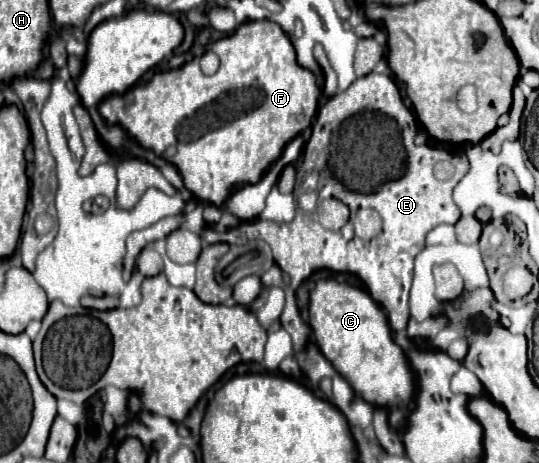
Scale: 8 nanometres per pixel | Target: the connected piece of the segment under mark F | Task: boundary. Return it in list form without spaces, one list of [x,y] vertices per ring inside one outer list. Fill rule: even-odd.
[[[272,20],[244,22],[244,24],[240,24],[230,36],[224,36],[224,38],[220,38],[220,40],[216,40],[216,42],[212,42],[212,44],[206,44],[206,48],[214,50],[214,52],[218,54],[218,58],[220,58],[220,68],[218,68],[216,76],[204,76],[202,70],[200,70],[200,66],[198,66],[198,58],[194,56],[190,62],[182,64],[182,66],[176,68],[176,70],[158,70],[158,72],[152,76],[150,82],[146,82],[144,86],[134,86],[132,90],[128,90],[126,96],[108,96],[106,100],[100,102],[98,110],[100,110],[100,114],[104,116],[104,120],[114,122],[114,124],[120,124],[132,138],[138,140],[140,146],[150,148],[150,150],[154,150],[158,156],[162,156],[164,160],[176,164],[176,168],[178,168],[178,172],[180,172],[180,176],[182,176],[186,188],[192,190],[196,198],[200,198],[200,200],[206,202],[206,204],[216,204],[216,206],[220,206],[220,204],[228,198],[228,194],[230,194],[232,188],[236,188],[236,186],[240,186],[240,184],[254,184],[254,182],[258,182],[258,180],[262,178],[262,174],[268,170],[268,166],[282,154],[284,146],[286,146],[292,138],[296,138],[304,128],[310,126],[312,116],[314,116],[316,110],[318,110],[320,88],[318,88],[318,84],[316,84],[314,74],[312,74],[308,68],[302,68],[302,66],[298,64],[298,60],[296,60],[296,50],[294,50],[294,46],[292,46],[290,38],[286,36],[286,32],[284,32],[276,22],[272,22]],[[252,94],[254,94],[254,100],[258,98],[258,100],[256,100],[258,104],[252,102]],[[230,124],[232,124],[232,132],[222,132],[222,128],[224,128],[224,126],[230,126]]]

